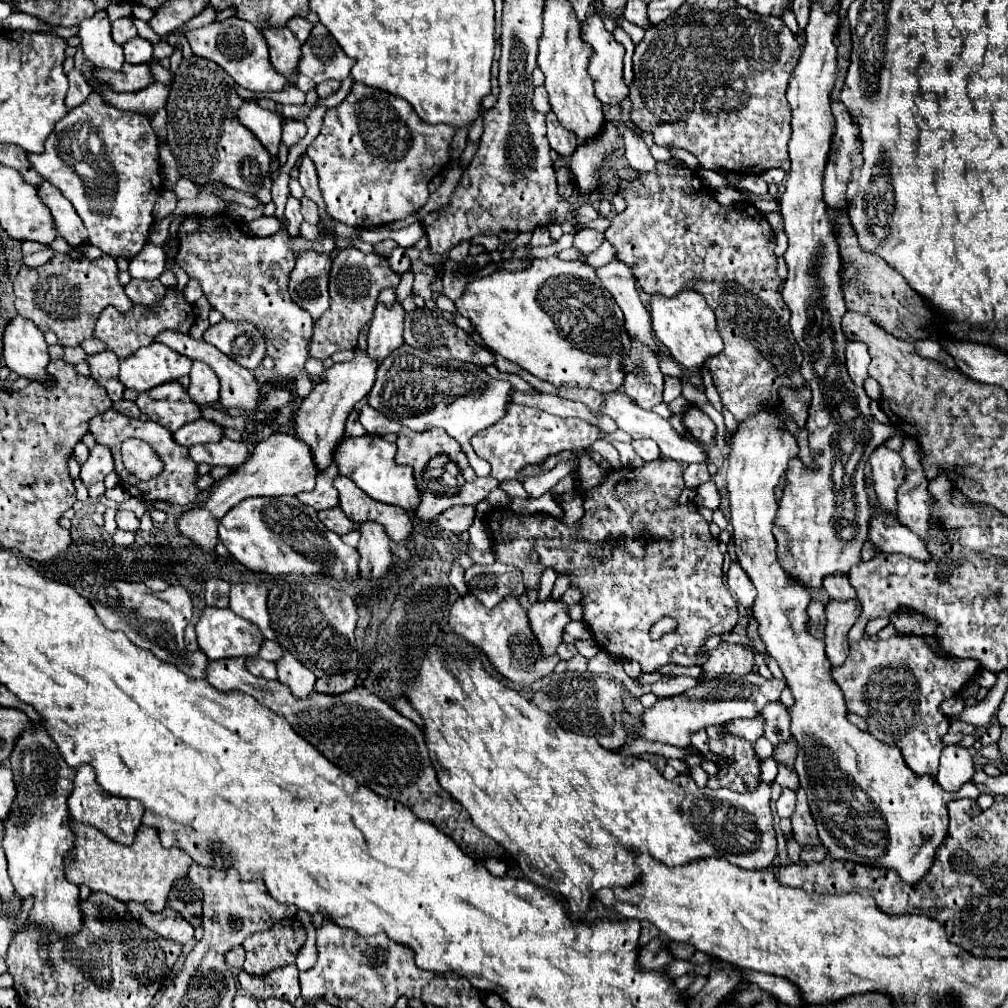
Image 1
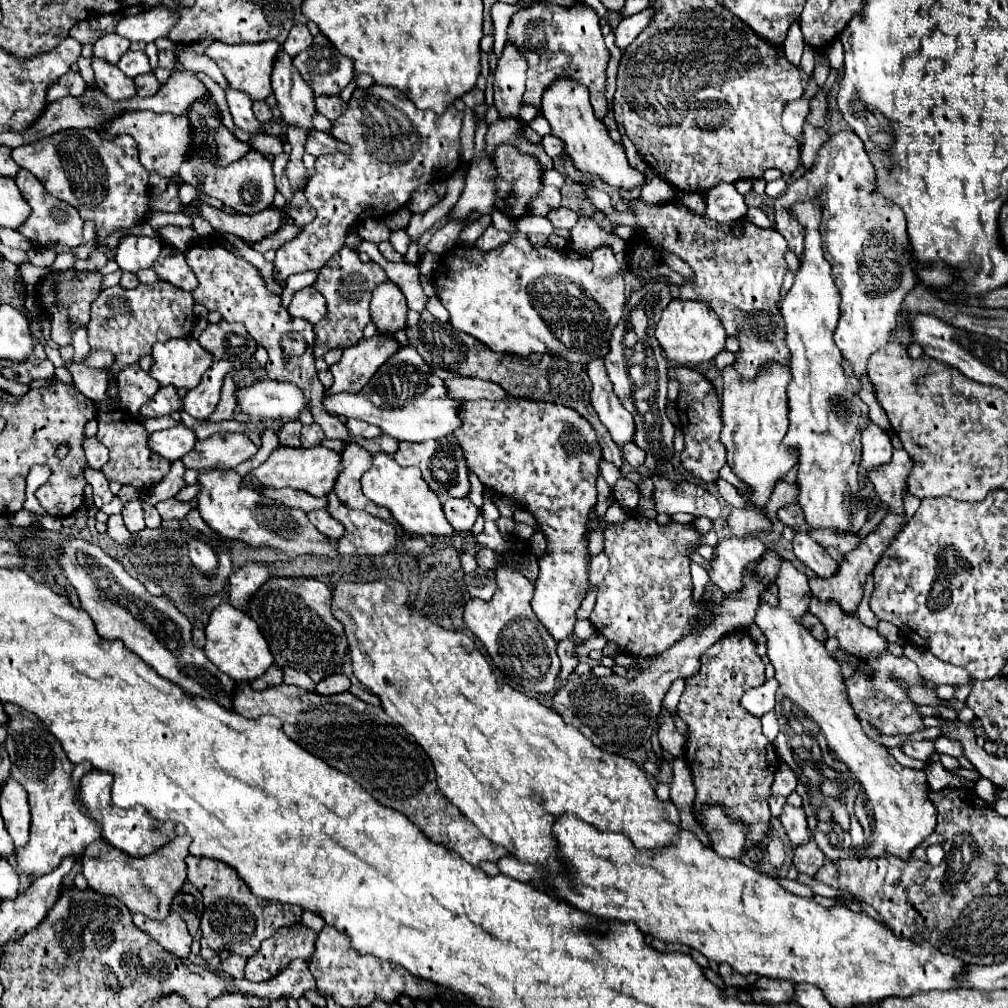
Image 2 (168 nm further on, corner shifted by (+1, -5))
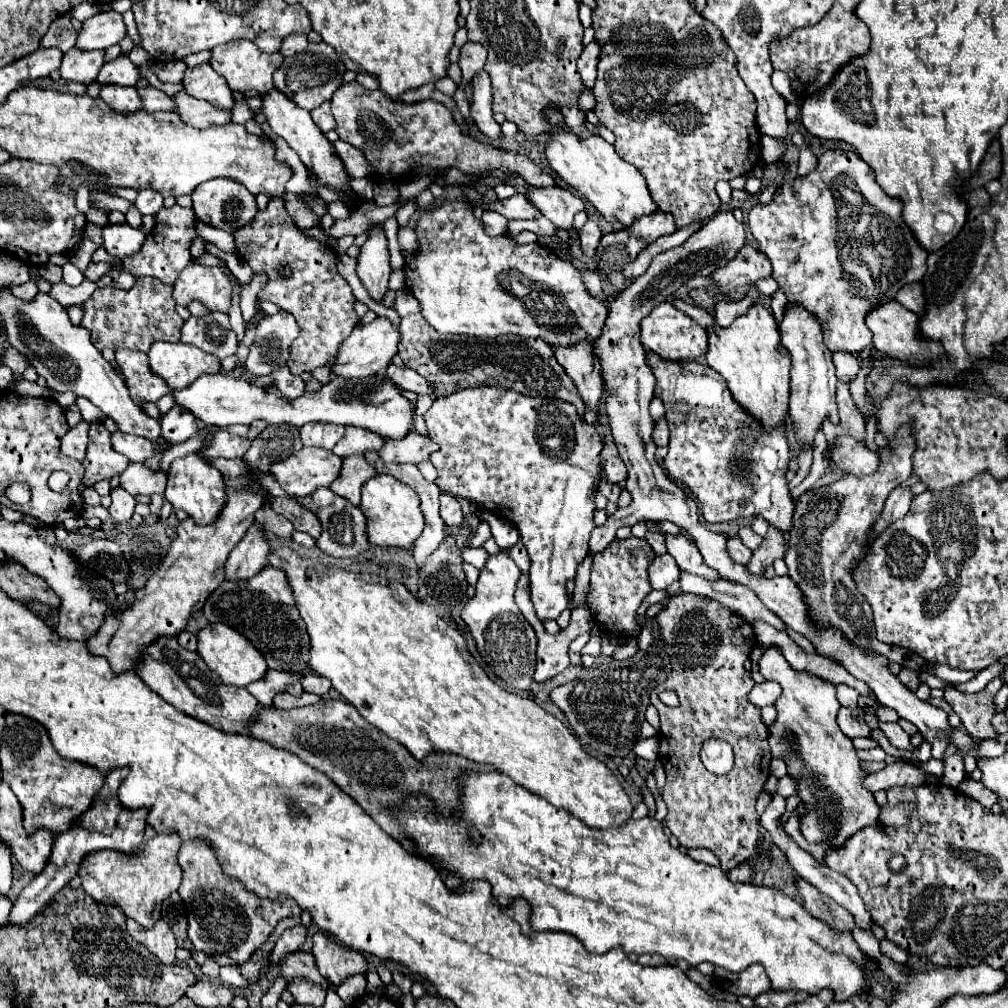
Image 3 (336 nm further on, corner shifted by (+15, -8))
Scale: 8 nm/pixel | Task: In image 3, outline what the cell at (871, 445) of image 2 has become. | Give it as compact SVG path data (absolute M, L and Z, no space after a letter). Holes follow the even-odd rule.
M840 382L836 384L836 402L838 402L838 412L840 412L840 422L832 424L830 420L824 422L824 434L828 444L832 446L838 434L850 434L852 438L856 438L858 442L864 442L866 438L866 424L858 412L858 408L854 406L854 400L850 396L850 388L848 382Z

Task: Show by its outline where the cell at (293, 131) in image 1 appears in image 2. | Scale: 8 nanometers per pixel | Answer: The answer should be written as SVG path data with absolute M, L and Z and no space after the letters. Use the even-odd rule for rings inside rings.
M314 131L306 135L306 153L310 155L326 155L326 153L350 153L350 145L336 141L332 135L324 131Z

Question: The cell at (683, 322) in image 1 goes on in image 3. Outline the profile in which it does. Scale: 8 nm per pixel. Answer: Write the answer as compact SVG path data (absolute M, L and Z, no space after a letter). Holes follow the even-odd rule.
M662 302L662 304L658 304L658 308L650 316L646 316L642 320L640 342L642 342L642 346L646 350L656 352L662 360L686 362L686 360L696 360L700 354L706 352L706 348L708 348L708 334L688 314L680 312L670 302Z

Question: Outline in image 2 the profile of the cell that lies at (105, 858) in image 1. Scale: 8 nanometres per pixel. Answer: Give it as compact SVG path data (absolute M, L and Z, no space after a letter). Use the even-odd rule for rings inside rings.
M190 835L174 837L154 853L144 857L128 857L126 853L114 849L104 839L94 841L82 857L82 875L88 881L88 887L102 895L112 895L122 901L130 913L142 913L150 919L164 919L170 913L172 899L176 891L186 881L186 855L192 839Z

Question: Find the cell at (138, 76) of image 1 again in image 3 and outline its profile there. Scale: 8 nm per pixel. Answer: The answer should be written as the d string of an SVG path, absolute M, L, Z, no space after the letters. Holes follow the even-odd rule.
M146 86L146 88L138 88L138 94L144 102L144 110L146 112L158 112L158 110L176 110L176 104L172 102L172 98L168 94L164 94L162 90L154 88L154 86Z

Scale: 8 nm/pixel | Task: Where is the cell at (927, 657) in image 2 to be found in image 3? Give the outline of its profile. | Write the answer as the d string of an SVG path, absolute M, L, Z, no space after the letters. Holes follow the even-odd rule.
M994 678L978 694L964 694L964 692L958 692L954 686L944 688L946 702L960 716L964 728L972 738L976 740L996 738L996 732L990 720L994 716L994 696L1002 684L1004 684L1002 678Z

